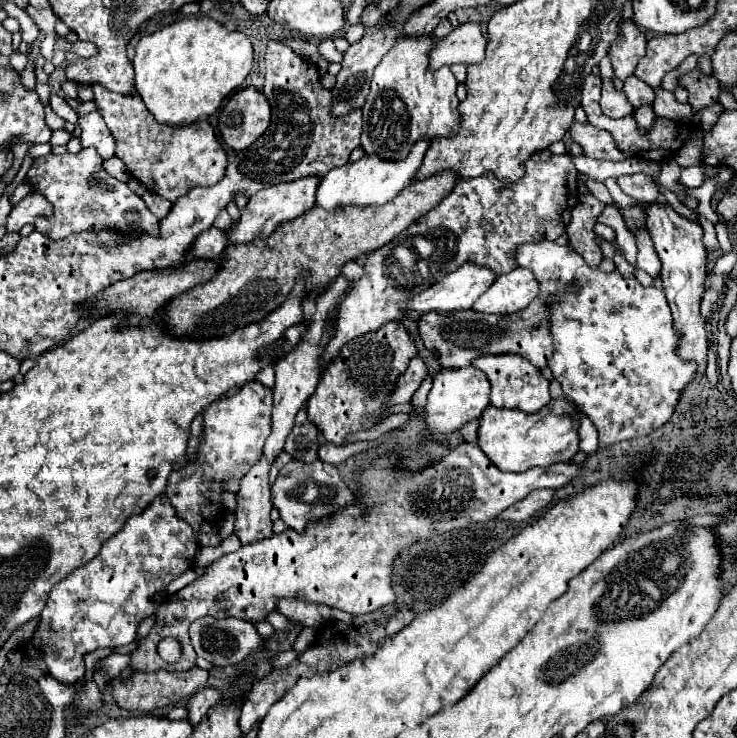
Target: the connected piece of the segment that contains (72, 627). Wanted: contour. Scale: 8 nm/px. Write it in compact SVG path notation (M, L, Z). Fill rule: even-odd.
M165 494L157 496L151 502L151 506L145 508L145 512L129 518L129 522L113 538L109 538L109 542L105 542L101 552L89 564L85 564L81 570L73 570L69 578L53 586L47 606L41 612L41 624L37 632L34 632L24 644L24 647L29 650L23 650L25 655L22 664L18 668L5 666L5 674L26 667L29 661L42 658L47 662L49 674L55 680L63 684L73 684L77 678L85 674L83 654L107 646L109 648L125 646L135 640L139 622L157 610L157 606L151 604L153 594L165 592L171 580L175 580L179 574L189 570L195 562L195 554L197 554L197 542L193 542L193 530L189 528L187 522L183 522L177 516L175 508L169 504L169 498Z

